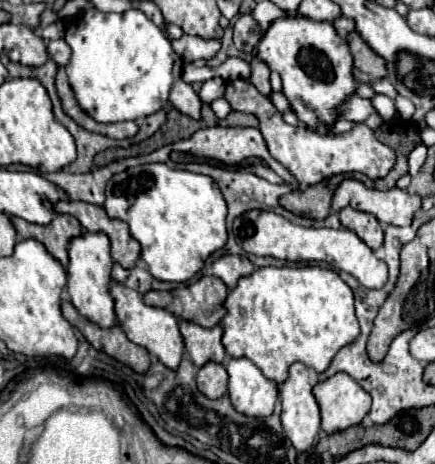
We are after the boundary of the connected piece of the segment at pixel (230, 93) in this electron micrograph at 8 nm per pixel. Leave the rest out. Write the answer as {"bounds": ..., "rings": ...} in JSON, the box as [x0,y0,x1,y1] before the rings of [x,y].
{"bounds":[225,79,397,185],"rings":[[[247,79],[229,81],[225,99],[231,103],[233,109],[245,109],[245,113],[251,113],[259,119],[259,131],[263,133],[263,137],[267,141],[269,153],[281,165],[285,165],[301,185],[315,185],[321,179],[327,179],[331,175],[353,173],[353,171],[359,171],[359,173],[367,175],[369,179],[381,179],[395,165],[395,159],[397,159],[395,151],[391,147],[383,145],[381,141],[377,141],[373,131],[365,123],[355,123],[353,129],[349,129],[347,133],[333,135],[333,137],[315,133],[307,127],[293,127],[283,121],[283,115],[275,109],[271,99],[261,95],[255,89],[255,85],[251,85]]]}

